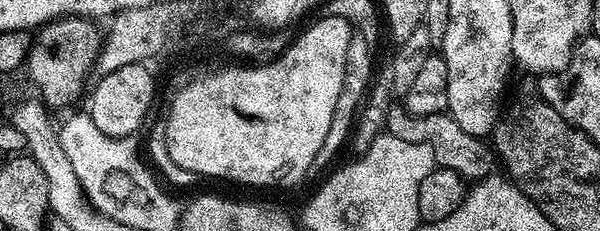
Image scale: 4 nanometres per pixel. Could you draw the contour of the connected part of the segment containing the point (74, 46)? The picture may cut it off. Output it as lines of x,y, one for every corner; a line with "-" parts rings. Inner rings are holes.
58,17
56,21
48,21
34,34
25,74
35,84
35,89
39,92
36,93
38,100
48,110
70,110
70,105
82,95
83,88
84,93
88,88
95,62
99,59
99,50
103,48
104,34
95,25
98,24
89,17

